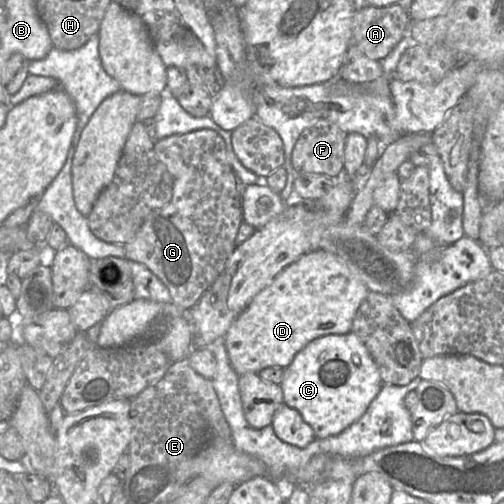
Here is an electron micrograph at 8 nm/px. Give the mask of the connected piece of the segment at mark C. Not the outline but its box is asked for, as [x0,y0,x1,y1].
[280,332,383,438]

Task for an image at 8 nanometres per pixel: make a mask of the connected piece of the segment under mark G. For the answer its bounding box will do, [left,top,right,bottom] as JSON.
[124,129,242,311]

